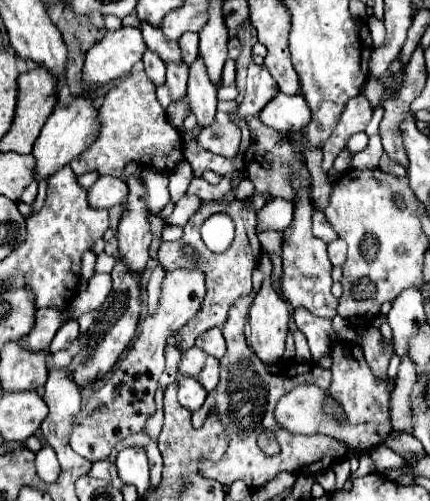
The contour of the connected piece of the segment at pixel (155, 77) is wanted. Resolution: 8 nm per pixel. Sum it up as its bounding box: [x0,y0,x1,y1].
[143,51,165,87]

